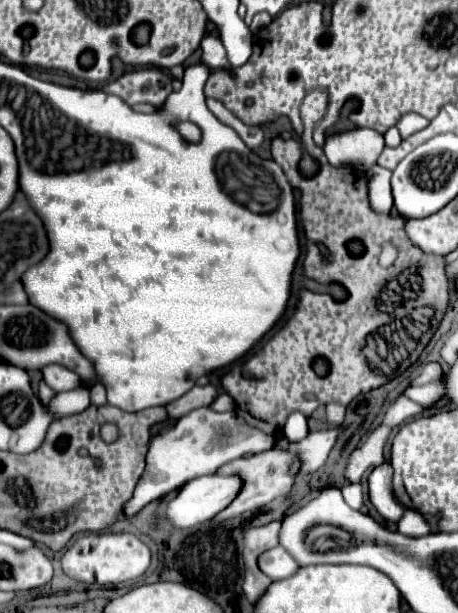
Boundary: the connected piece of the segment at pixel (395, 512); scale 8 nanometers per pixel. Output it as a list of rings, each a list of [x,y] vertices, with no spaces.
[[[382,464],[372,470],[368,478],[370,488],[370,500],[376,506],[376,510],[390,522],[398,522],[404,514],[404,506],[394,498],[392,490],[392,466]]]

